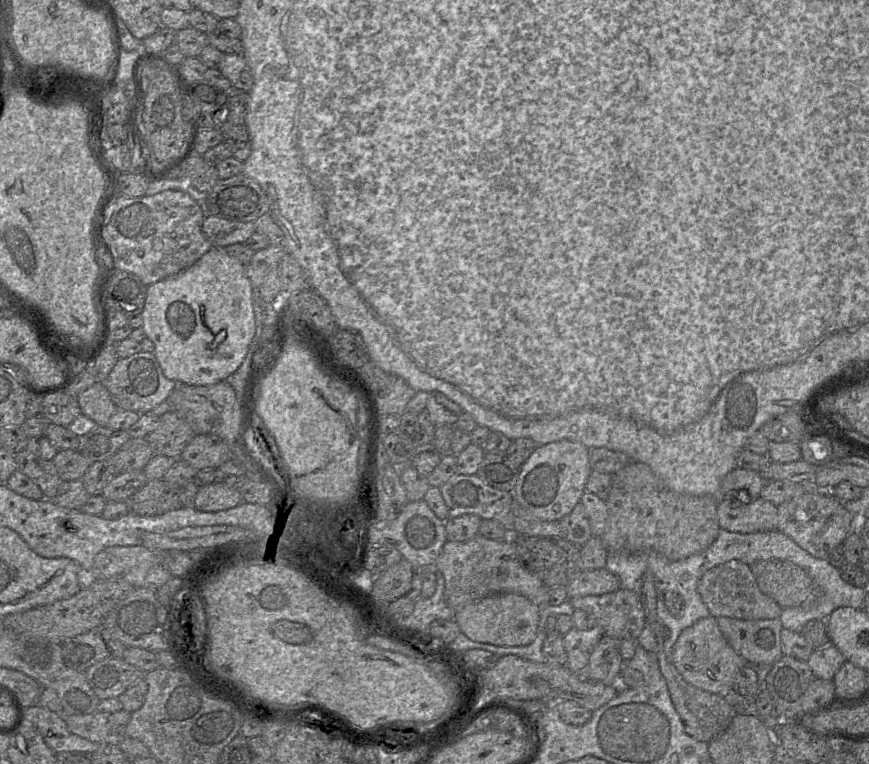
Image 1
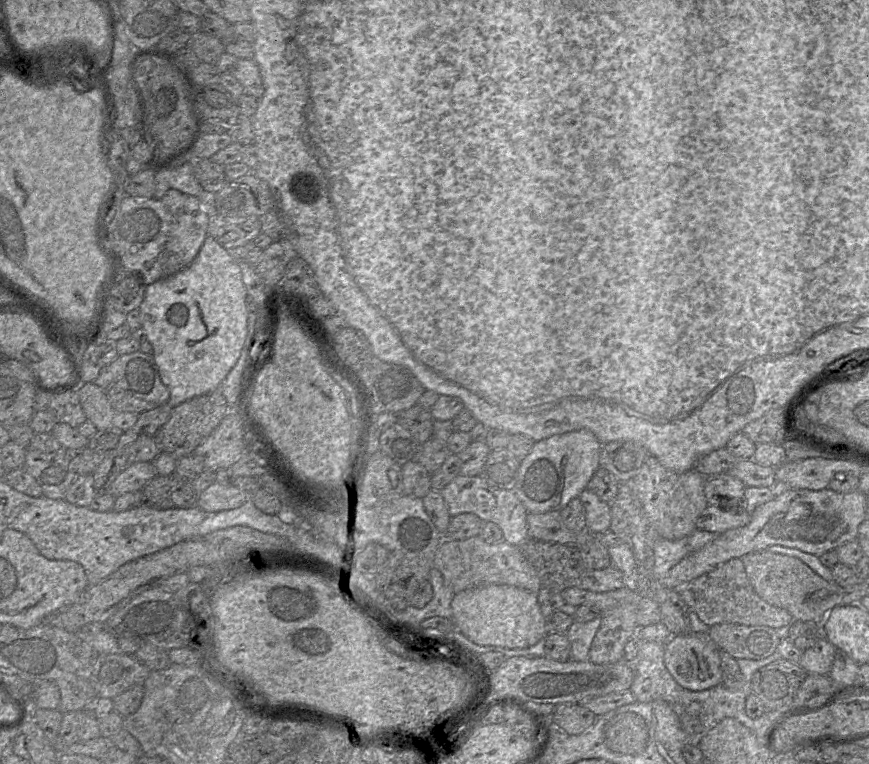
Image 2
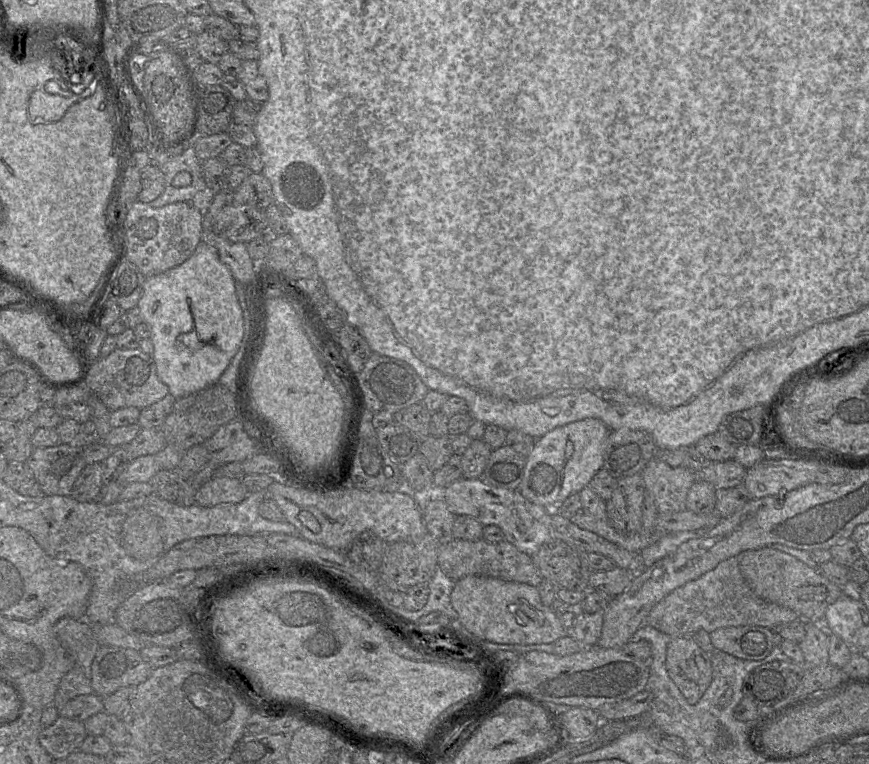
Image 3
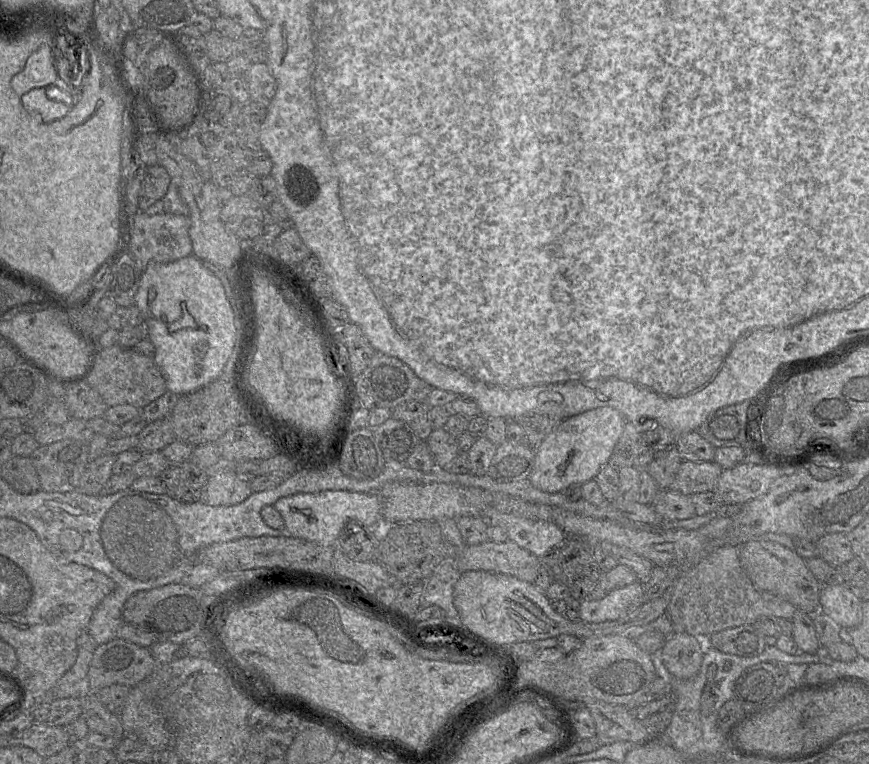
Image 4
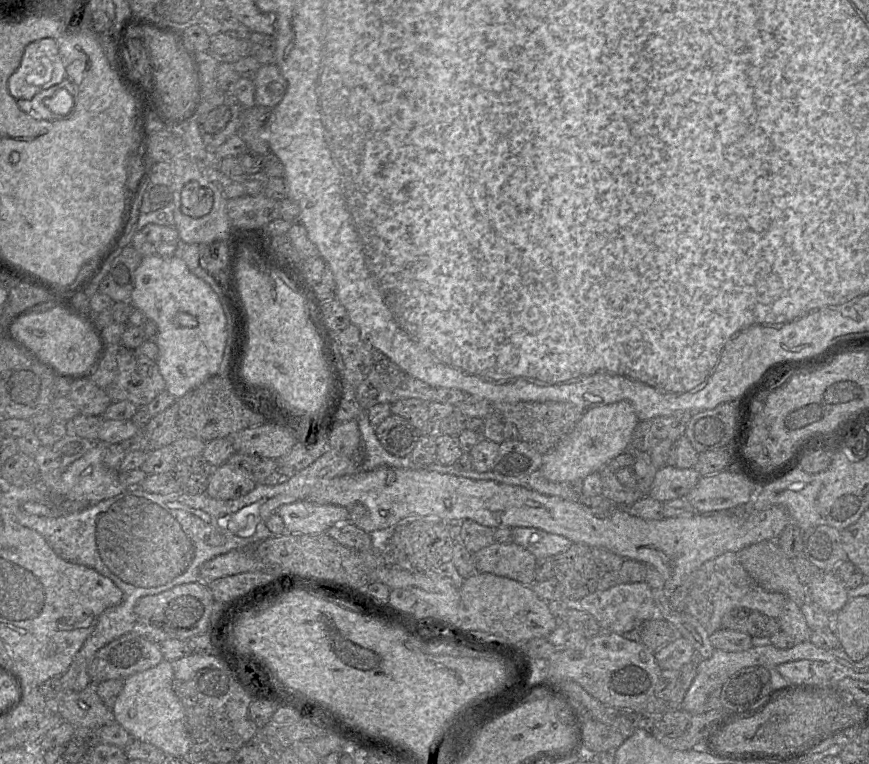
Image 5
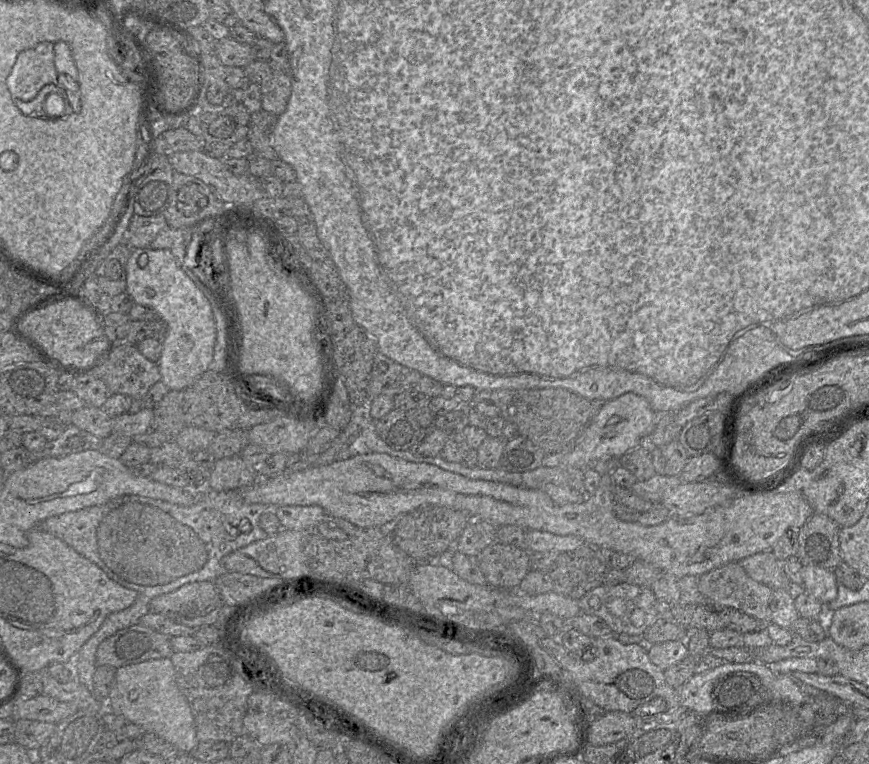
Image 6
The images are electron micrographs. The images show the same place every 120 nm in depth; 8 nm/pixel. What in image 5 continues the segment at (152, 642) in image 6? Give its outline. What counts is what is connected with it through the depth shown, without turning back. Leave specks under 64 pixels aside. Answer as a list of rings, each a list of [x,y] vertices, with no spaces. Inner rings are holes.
[[[131,631],[97,651],[89,664],[89,676],[92,684],[110,679],[124,680],[162,660],[160,644]]]

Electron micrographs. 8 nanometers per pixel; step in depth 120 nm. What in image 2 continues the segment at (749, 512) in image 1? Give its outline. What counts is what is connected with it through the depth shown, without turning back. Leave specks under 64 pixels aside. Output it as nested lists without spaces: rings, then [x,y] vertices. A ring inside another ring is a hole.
[[[707,505],[696,522],[697,530],[705,530],[720,535],[728,530],[745,526],[750,521],[751,513],[738,509],[723,509]]]

